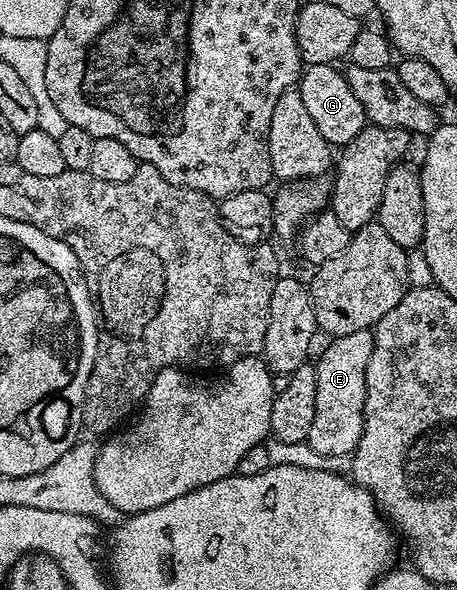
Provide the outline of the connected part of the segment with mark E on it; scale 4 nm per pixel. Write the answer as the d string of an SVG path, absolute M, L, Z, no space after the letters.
M362 330L361 332L349 332L349 336L341 336L340 338L331 338L328 341L328 346L324 348L323 355L320 356L319 362L314 363L315 375L317 376L317 412L313 412L313 424L309 427L309 436L307 443L309 448L313 448L313 452L321 452L321 456L337 456L341 459L346 459L348 456L355 453L357 444L361 440L363 432L363 409L365 408L365 374L369 368L369 358L373 356L373 340L374 333L371 330Z

